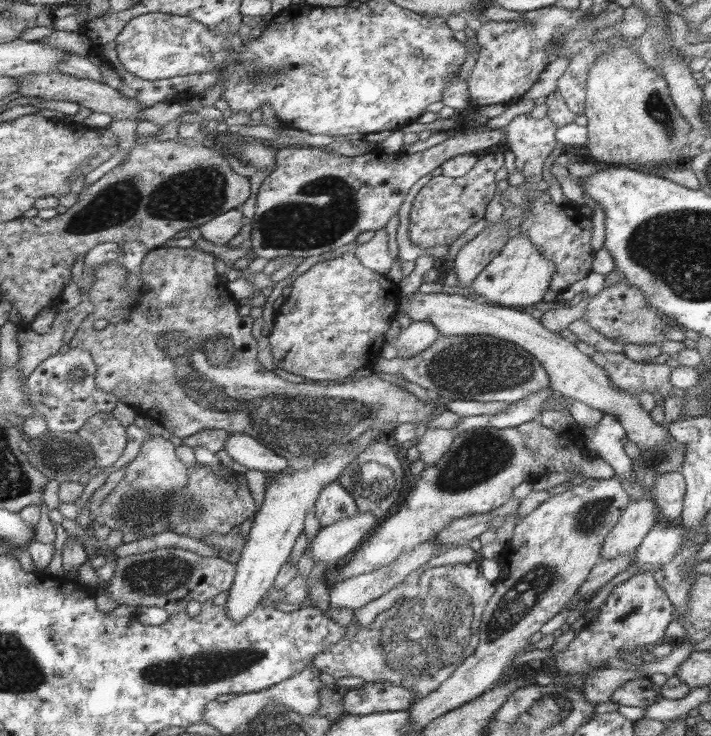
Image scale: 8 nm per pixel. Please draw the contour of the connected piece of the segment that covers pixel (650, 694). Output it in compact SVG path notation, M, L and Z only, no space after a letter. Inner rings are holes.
M636 677L629 680L618 687L611 693L610 700L619 706L638 706L638 708L646 708L650 706L657 698L654 683L649 677Z

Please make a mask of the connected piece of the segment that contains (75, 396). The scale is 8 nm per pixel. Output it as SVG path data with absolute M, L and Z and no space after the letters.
M70 348L41 362L26 379L29 402L36 413L44 416L48 429L57 435L75 435L96 413L112 413L118 400L113 394L94 386L96 369L96 363L87 350Z

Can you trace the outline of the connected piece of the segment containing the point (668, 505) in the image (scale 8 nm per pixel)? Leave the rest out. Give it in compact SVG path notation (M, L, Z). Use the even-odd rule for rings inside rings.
M663 472L654 479L655 486L649 495L658 502L661 518L676 523L682 512L685 500L685 478L681 472Z

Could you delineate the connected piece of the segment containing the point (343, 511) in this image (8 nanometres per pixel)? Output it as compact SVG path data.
M336 480L324 485L313 512L321 528L327 528L330 524L358 515L360 511L354 497Z

